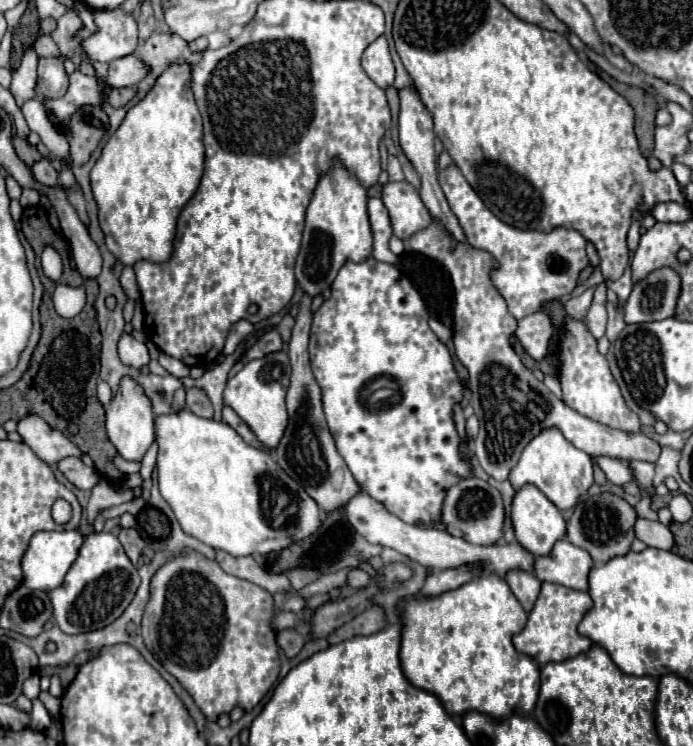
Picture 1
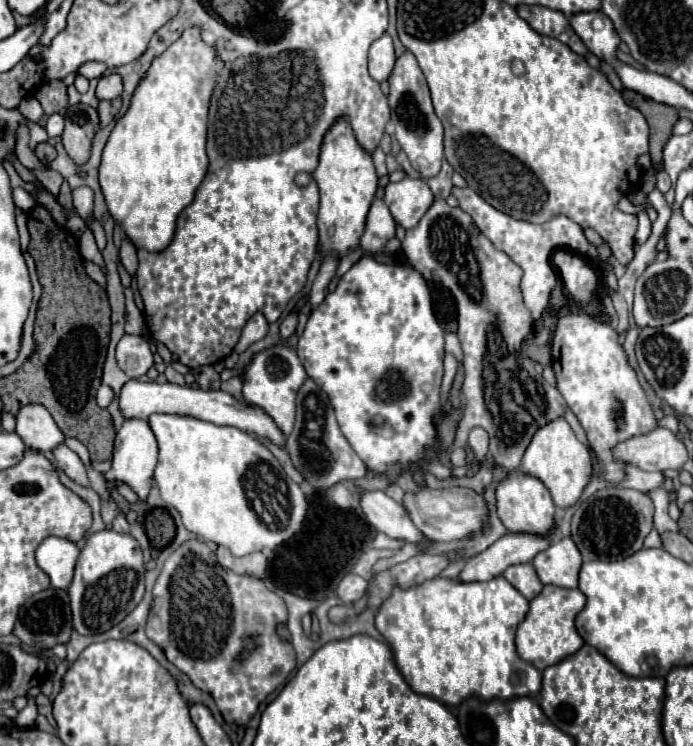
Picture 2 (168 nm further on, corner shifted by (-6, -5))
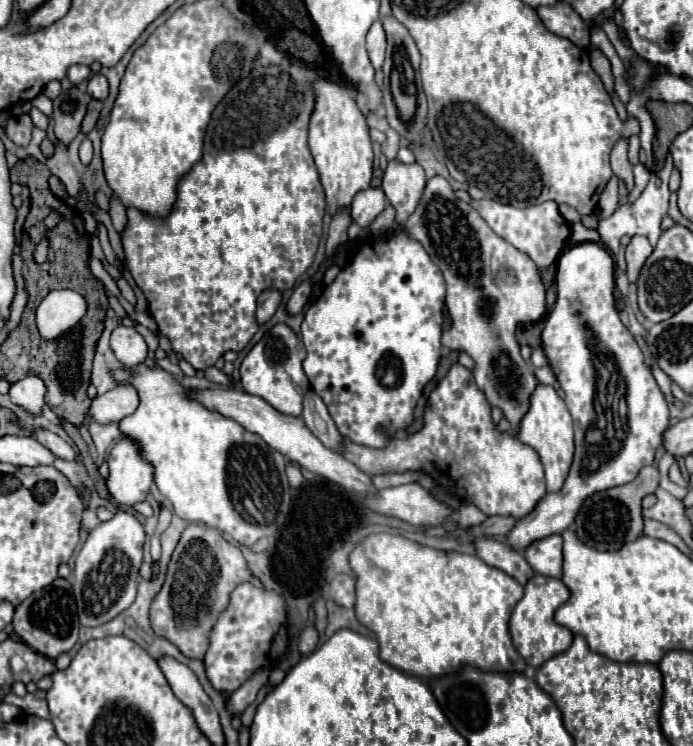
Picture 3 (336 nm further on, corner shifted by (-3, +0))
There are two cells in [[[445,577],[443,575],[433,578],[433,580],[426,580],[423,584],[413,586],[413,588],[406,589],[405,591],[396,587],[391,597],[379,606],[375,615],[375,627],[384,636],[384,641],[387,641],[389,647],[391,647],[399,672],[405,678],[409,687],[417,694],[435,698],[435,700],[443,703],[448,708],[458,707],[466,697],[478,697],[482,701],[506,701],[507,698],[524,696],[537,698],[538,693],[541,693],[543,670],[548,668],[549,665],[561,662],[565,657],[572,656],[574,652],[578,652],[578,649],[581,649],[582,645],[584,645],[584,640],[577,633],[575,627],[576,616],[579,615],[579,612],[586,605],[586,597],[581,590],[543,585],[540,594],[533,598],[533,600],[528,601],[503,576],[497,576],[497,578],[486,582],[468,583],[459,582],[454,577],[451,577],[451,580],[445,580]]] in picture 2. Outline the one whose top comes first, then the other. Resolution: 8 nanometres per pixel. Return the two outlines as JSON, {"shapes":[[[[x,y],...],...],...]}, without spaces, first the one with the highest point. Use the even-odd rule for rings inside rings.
{"shapes":[[[[445,575],[433,578],[433,580],[426,580],[423,584],[418,586],[413,586],[404,590],[395,588],[393,594],[388,600],[385,600],[381,606],[376,611],[375,615],[375,627],[382,636],[384,636],[384,641],[387,641],[393,656],[395,659],[395,664],[399,668],[403,678],[405,678],[409,687],[417,694],[423,694],[424,696],[430,696],[430,698],[435,698],[435,700],[443,703],[448,708],[458,707],[461,701],[464,701],[466,697],[478,697],[482,701],[506,701],[507,698],[512,697],[538,697],[538,693],[541,693],[542,688],[542,673],[537,670],[532,664],[522,660],[520,656],[517,655],[515,647],[515,637],[519,624],[522,620],[525,620],[527,612],[529,612],[529,601],[526,600],[525,596],[521,595],[519,590],[515,589],[514,586],[503,578],[503,576],[497,576],[493,580],[488,580],[486,582],[459,582],[454,577],[451,580],[445,580]]],[[[543,585],[537,597],[529,601],[529,612],[521,621],[516,632],[515,647],[522,660],[532,664],[543,673],[549,665],[561,662],[572,656],[584,645],[584,640],[575,627],[576,616],[585,608],[586,597],[581,590]]]]}

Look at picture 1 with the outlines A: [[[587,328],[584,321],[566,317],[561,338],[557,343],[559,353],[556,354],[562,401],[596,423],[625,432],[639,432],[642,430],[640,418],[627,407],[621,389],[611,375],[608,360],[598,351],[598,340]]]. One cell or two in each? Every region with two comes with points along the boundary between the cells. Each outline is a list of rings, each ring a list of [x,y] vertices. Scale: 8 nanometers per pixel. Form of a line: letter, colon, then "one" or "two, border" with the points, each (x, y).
A: one

